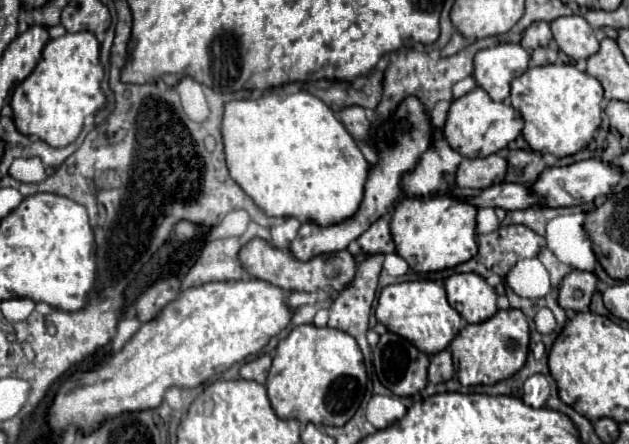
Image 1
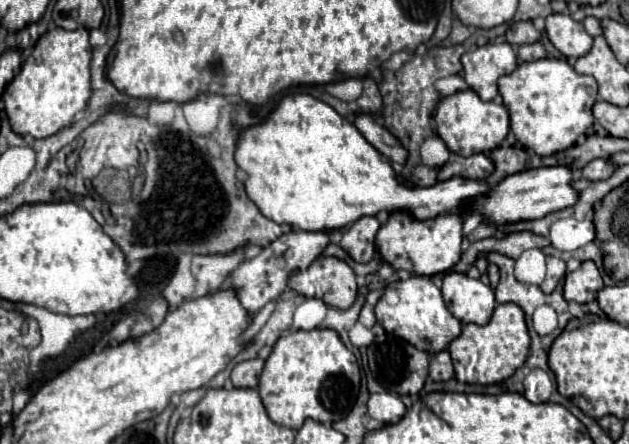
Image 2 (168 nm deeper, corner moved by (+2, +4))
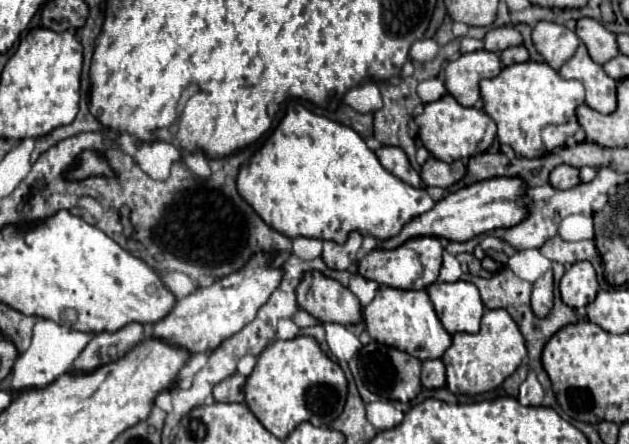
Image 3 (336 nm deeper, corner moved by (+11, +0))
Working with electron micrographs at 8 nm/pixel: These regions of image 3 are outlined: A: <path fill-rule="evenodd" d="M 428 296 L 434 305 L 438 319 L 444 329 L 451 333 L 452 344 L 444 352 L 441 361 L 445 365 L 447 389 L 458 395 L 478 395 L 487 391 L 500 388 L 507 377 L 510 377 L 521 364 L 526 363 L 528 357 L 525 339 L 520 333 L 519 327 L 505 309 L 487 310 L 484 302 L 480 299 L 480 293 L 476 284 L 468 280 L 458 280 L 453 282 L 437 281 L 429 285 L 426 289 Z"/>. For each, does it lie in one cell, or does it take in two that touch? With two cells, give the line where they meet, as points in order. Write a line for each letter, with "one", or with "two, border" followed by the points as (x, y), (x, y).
A: two, border (486, 309), (482, 314), (479, 329), (476, 332), (460, 331), (451, 334)

